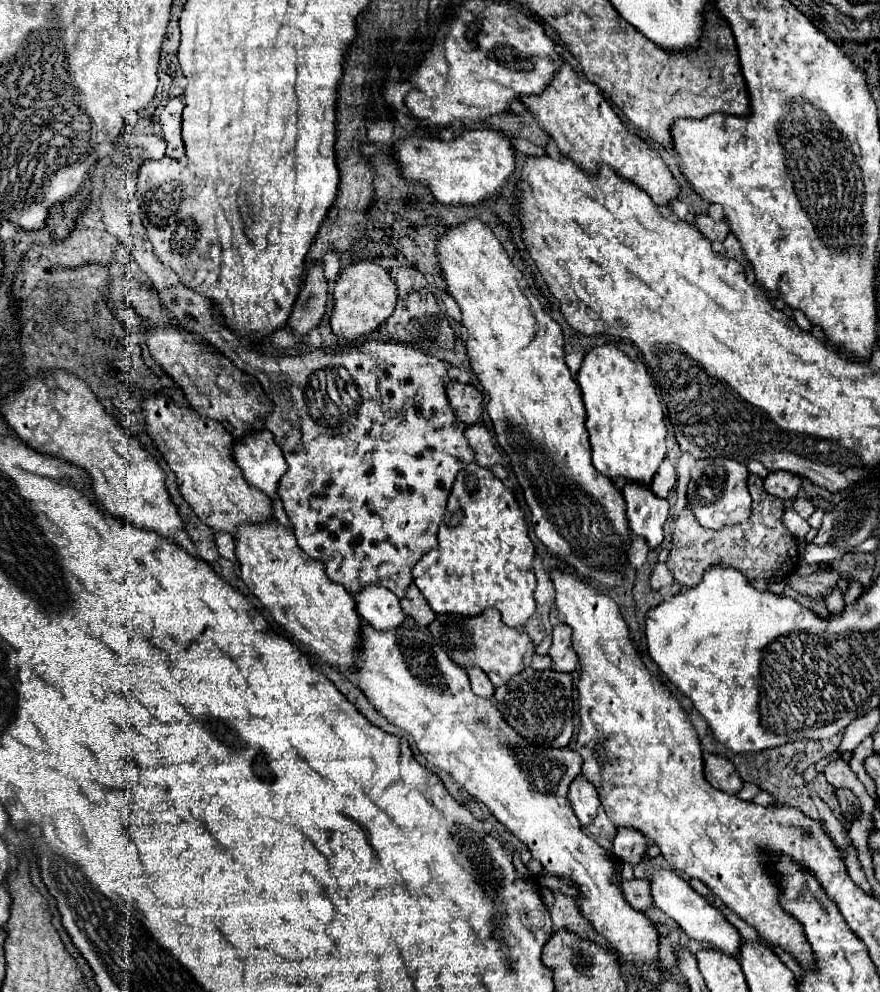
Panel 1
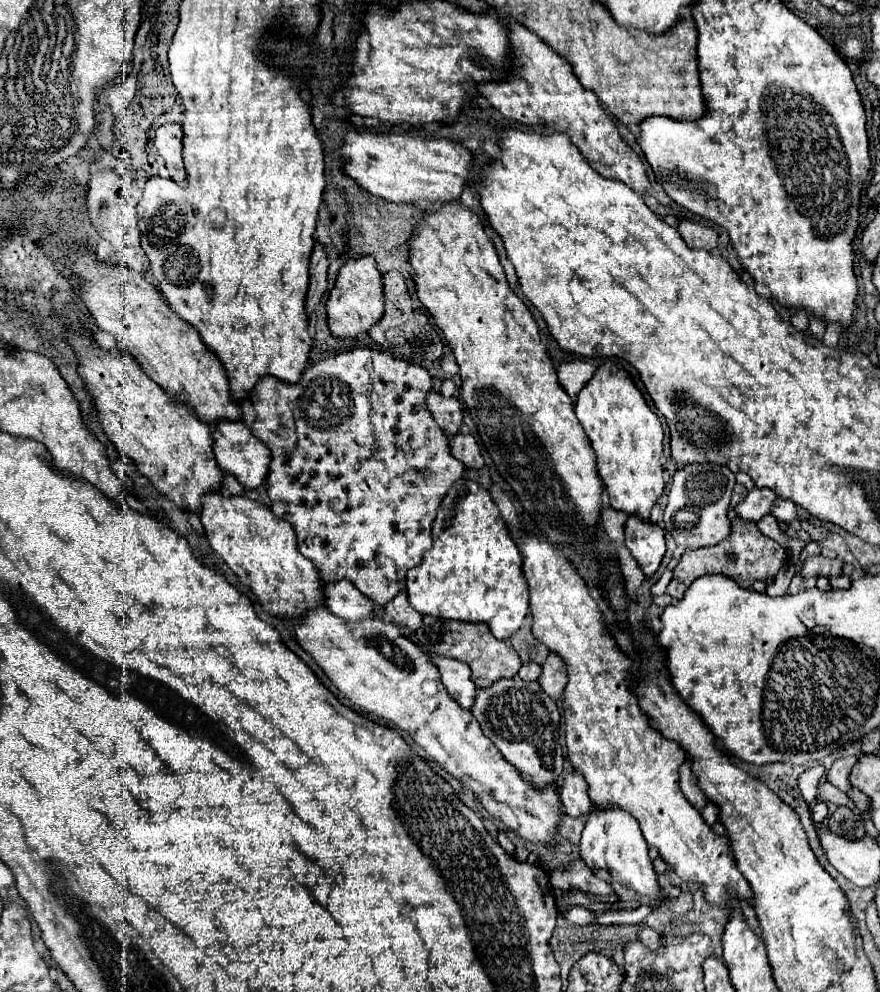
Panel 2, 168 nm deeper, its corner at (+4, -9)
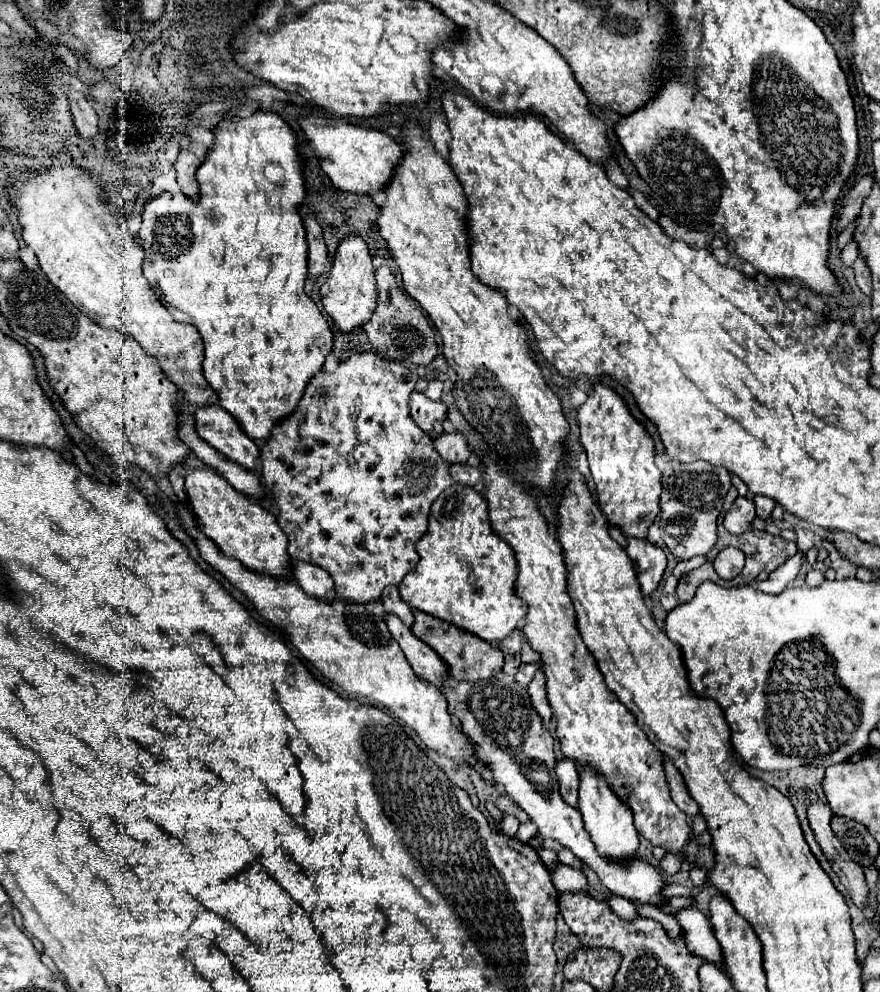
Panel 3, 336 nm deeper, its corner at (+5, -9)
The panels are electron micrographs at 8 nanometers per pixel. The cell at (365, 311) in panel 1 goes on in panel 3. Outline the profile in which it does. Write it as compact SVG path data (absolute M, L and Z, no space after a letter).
M346 237L338 245L332 271L326 279L326 283L320 289L324 311L334 319L334 325L342 333L350 333L354 327L362 327L370 321L376 303L378 303L378 291L376 291L376 279L374 279L374 265L368 251L368 245L362 237Z

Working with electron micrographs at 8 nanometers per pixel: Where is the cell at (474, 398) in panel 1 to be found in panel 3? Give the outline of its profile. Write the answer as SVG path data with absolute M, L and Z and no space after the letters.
M414 391L412 393L412 417L426 433L430 433L436 439L444 433L442 423L448 417L448 407L440 401L436 403L436 401L428 399L420 391Z

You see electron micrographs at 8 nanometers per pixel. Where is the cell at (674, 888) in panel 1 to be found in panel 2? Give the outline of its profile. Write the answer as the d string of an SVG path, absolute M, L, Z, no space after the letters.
M595 807L585 823L583 837L579 843L579 855L589 867L595 865L607 869L617 883L633 889L635 893L643 897L659 897L663 901L663 891L657 883L657 873L647 855L647 843L641 835L637 819L631 813L619 807L603 807L603 809Z

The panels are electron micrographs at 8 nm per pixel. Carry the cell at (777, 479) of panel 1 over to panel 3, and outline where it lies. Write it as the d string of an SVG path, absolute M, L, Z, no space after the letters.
M738 497L724 517L724 527L730 533L744 533L746 529L750 529L754 517L756 517L754 501L750 497Z

